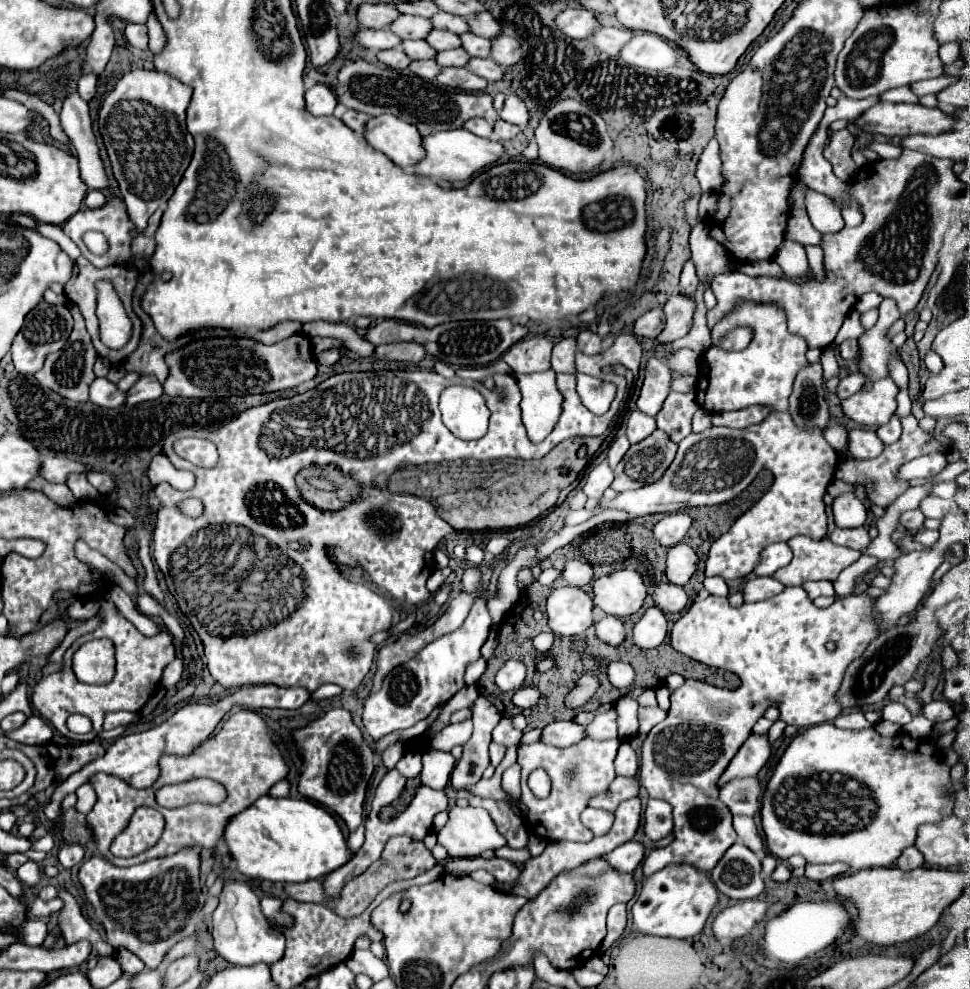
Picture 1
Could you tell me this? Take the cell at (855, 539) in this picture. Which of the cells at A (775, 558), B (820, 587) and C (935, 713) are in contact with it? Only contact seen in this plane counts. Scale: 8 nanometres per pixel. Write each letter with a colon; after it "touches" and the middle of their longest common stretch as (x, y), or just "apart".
A: apart
B: apart
C: apart

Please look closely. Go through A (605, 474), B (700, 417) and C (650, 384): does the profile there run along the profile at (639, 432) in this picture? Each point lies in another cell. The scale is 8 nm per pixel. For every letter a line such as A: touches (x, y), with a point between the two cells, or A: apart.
A: apart
B: apart
C: touches (645, 413)

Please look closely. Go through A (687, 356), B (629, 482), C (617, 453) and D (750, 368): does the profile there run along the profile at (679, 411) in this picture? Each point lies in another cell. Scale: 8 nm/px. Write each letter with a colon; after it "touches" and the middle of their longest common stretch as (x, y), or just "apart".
A: apart
B: touches (667, 435)
C: apart
D: touches (696, 400)

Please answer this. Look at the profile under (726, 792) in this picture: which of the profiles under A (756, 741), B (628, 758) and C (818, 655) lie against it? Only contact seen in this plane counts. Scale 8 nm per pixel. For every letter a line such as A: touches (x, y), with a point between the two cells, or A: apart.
A: touches (737, 778)
B: apart
C: touches (723, 802)

